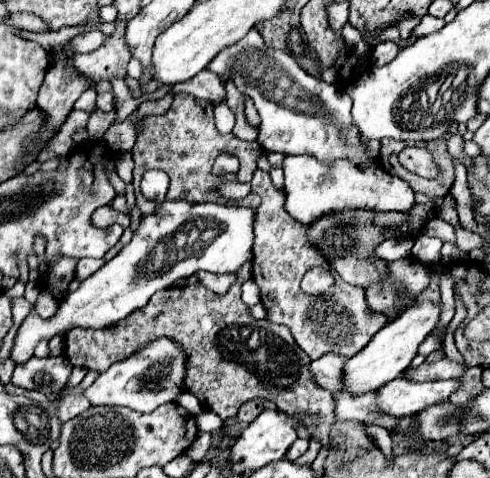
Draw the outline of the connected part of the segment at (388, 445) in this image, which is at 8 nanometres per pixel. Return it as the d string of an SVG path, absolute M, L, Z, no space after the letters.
M367 427L367 433L374 439L376 445L383 451L386 458L391 461L393 458L392 441L390 433L383 427Z

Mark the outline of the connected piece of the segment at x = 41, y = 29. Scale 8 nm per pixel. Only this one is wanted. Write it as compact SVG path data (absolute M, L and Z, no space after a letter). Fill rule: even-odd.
M9 13L5 23L13 25L17 29L25 29L25 31L37 31L37 33L45 33L47 31L45 21L39 19L37 15L29 15L29 13Z

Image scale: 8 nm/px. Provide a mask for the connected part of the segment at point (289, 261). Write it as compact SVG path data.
M257 169L251 181L251 191L261 197L255 219L255 243L253 243L253 281L261 291L261 303L267 311L265 319L271 323L283 323L289 327L295 343L311 357L323 357L325 353L337 353L353 357L361 351L371 337L389 321L383 313L375 313L365 305L365 291L345 283L335 275L333 289L325 295L305 295L301 291L301 279L311 267L333 269L307 241L307 229L295 221L283 207L285 191L277 189L267 171Z

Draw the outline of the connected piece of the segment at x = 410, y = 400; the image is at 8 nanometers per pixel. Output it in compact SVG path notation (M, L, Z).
M397 377L375 391L375 405L379 415L405 417L429 405L447 401L449 395L457 389L459 389L457 379L413 383L403 377Z

